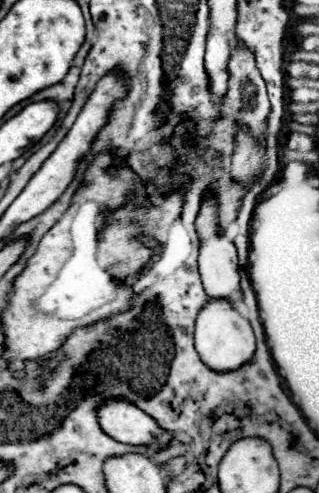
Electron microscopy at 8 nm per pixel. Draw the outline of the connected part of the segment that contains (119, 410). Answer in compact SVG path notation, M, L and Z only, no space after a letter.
M126 399L106 401L98 411L98 419L102 429L120 443L166 449L172 441L170 431L164 431L150 415Z

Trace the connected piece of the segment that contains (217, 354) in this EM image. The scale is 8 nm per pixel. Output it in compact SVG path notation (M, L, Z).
M210 299L196 319L196 351L200 359L216 373L228 373L250 363L256 351L256 339L250 323L224 299Z

